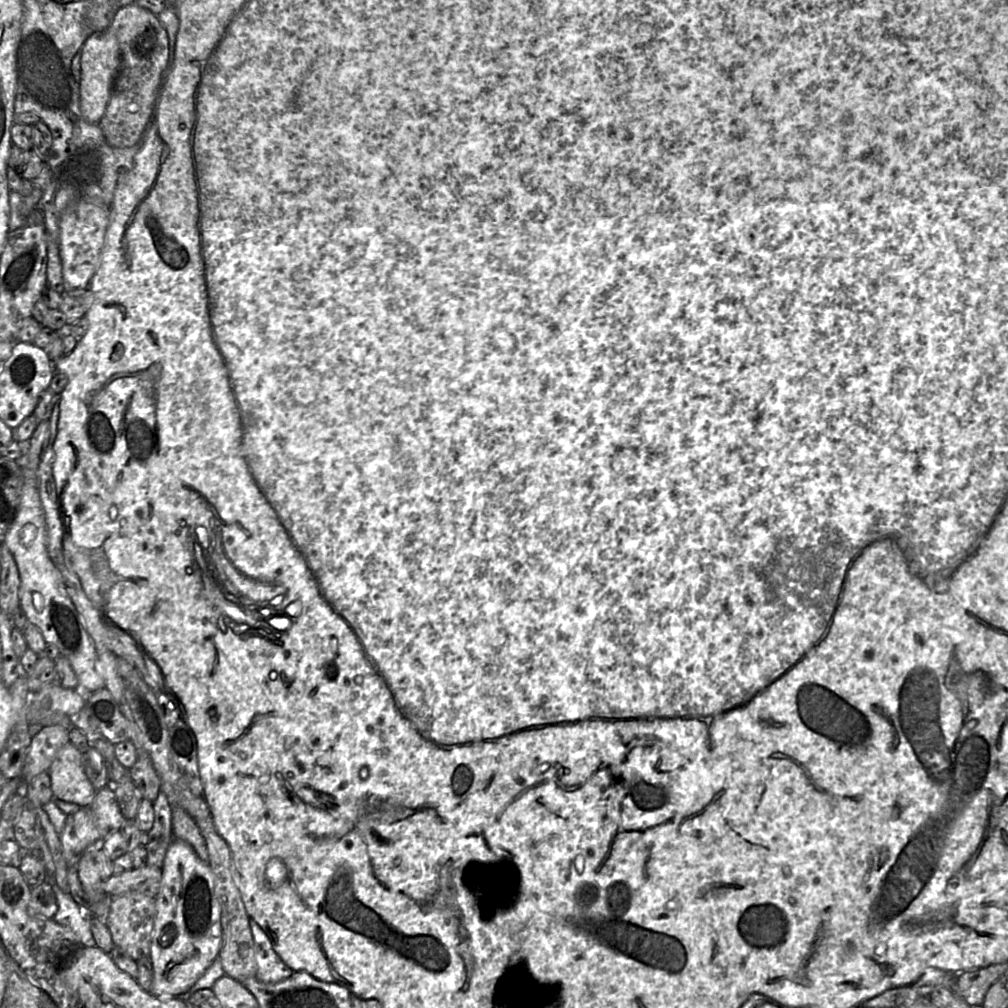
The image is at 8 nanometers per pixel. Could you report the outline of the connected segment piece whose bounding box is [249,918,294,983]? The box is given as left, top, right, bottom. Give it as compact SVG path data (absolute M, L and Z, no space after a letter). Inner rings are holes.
M252 918L249 923L255 948L257 979L264 983L276 983L290 977L294 971L275 952L267 934Z

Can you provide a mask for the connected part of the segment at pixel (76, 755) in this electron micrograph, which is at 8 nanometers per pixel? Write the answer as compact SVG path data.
M71 742L58 751L49 775L54 798L82 808L91 807L97 790L86 774L80 752Z

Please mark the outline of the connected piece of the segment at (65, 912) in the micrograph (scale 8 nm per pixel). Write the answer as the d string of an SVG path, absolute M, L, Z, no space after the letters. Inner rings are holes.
M53 878L53 886L58 901L58 910L53 920L69 927L79 939L81 946L95 947L88 908L85 903L77 902L70 893L61 890L55 878Z

